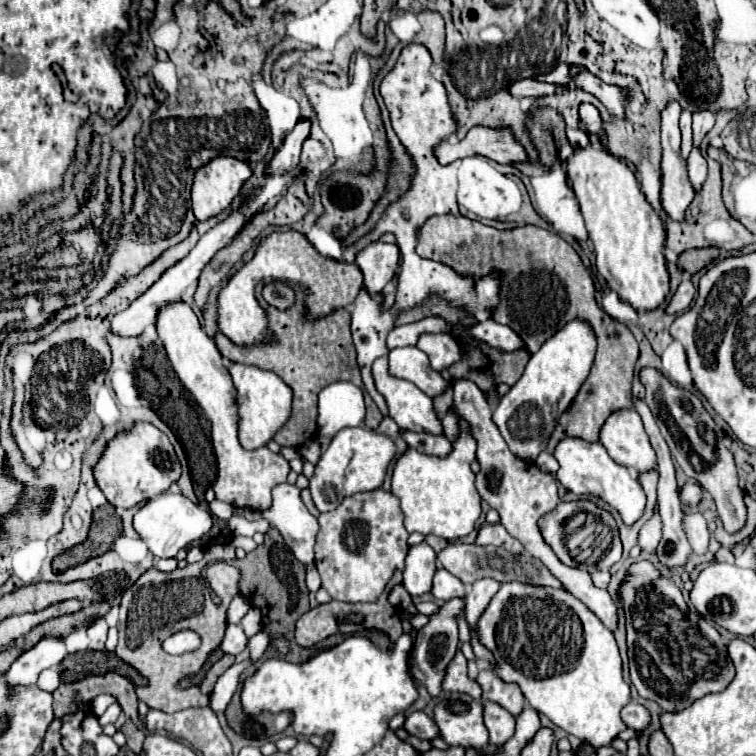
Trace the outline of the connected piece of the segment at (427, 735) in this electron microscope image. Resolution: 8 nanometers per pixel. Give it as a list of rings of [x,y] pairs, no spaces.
[[[415,711],[415,713],[411,713],[411,715],[407,717],[407,721],[405,721],[405,731],[407,731],[409,735],[415,735],[415,737],[427,739],[427,741],[431,741],[431,739],[435,739],[435,737],[441,737],[437,723],[435,723],[433,719],[429,719],[423,711]]]

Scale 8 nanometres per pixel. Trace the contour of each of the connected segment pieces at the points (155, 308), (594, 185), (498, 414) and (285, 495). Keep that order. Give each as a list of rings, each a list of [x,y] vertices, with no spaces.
[[[245,201],[237,211],[231,211],[231,215],[229,215],[225,221],[217,223],[211,231],[207,231],[207,233],[199,239],[199,243],[189,251],[189,255],[187,255],[185,259],[181,259],[177,265],[169,267],[169,269],[161,275],[161,279],[159,279],[157,283],[153,283],[141,297],[137,297],[125,311],[117,313],[115,319],[113,319],[113,323],[111,323],[113,333],[123,335],[123,337],[141,335],[149,325],[155,325],[155,315],[157,315],[163,307],[167,307],[167,305],[171,305],[171,303],[175,303],[175,301],[183,301],[183,303],[193,305],[193,295],[195,295],[197,281],[199,281],[199,275],[201,275],[203,267],[213,259],[213,255],[215,255],[219,249],[223,249],[223,247],[241,231],[241,227],[243,227],[245,221],[247,221],[247,207],[249,207],[249,201]]]
[[[577,149],[567,159],[567,175],[595,245],[595,267],[607,285],[635,311],[655,311],[669,295],[669,271],[663,255],[665,229],[647,203],[633,171],[607,149]]]
[[[583,319],[569,321],[551,339],[547,339],[537,353],[531,355],[523,377],[499,401],[497,409],[493,411],[493,421],[499,427],[509,449],[519,459],[533,463],[533,459],[537,459],[537,455],[545,449],[549,437],[553,435],[557,419],[563,415],[587,379],[595,359],[595,349],[597,335],[593,327]]]
[[[277,485],[273,489],[273,505],[263,513],[263,517],[279,529],[285,543],[291,545],[293,555],[297,555],[303,565],[309,565],[313,563],[313,545],[319,523],[307,511],[299,493],[301,491],[295,485]]]

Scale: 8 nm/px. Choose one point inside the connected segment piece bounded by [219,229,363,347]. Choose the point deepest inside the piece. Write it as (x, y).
(329, 285)

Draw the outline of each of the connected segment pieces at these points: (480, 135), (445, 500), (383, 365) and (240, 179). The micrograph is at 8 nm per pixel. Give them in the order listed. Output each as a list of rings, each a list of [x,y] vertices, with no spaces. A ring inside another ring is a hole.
[[[473,127],[461,141],[443,141],[435,149],[435,155],[443,165],[469,155],[483,155],[497,163],[519,163],[529,159],[525,147],[509,127]]]
[[[467,425],[461,427],[459,441],[453,443],[453,451],[445,459],[427,457],[415,449],[409,449],[395,465],[393,471],[393,495],[399,497],[401,511],[405,515],[405,529],[409,533],[437,535],[447,541],[457,541],[475,529],[481,515],[481,497],[475,491],[475,473],[469,461],[475,459],[475,439],[469,435]]]
[[[380,357],[376,359],[372,365],[372,375],[375,377],[377,389],[381,391],[381,395],[387,399],[389,405],[389,417],[407,431],[423,431],[423,433],[431,433],[431,435],[441,435],[443,433],[443,425],[441,419],[437,417],[435,409],[433,409],[433,399],[427,397],[417,385],[413,385],[411,381],[405,379],[397,379],[393,375],[389,375],[388,358]]]
[[[215,157],[195,173],[191,201],[199,221],[207,221],[229,209],[243,183],[251,177],[247,163],[233,157]]]

